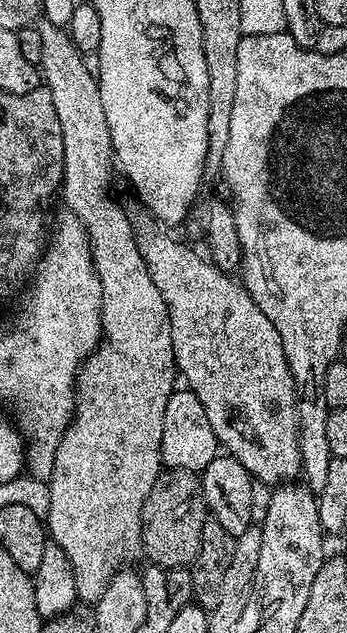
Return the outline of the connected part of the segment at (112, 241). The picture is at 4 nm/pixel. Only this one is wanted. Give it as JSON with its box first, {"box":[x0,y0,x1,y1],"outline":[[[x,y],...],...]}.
{"box":[38,22,178,604],"outline":[[[40,22],[39,29],[42,36],[42,58],[38,65],[38,69],[42,75],[42,82],[43,85],[47,86],[48,91],[50,92],[50,96],[54,96],[54,112],[58,112],[58,124],[62,124],[62,148],[64,149],[64,180],[62,185],[66,188],[68,201],[71,202],[73,210],[76,210],[76,213],[81,215],[81,218],[84,218],[84,222],[87,222],[87,225],[84,227],[84,231],[88,236],[92,237],[92,245],[95,246],[95,255],[92,257],[92,263],[94,264],[94,268],[99,268],[100,272],[96,275],[98,280],[100,281],[100,288],[102,290],[102,304],[101,304],[101,320],[102,320],[102,328],[104,329],[103,338],[100,341],[96,350],[93,351],[92,355],[85,360],[83,366],[79,369],[79,374],[76,375],[76,408],[72,412],[72,421],[68,423],[68,427],[64,430],[64,435],[62,436],[62,440],[58,444],[58,448],[56,449],[56,455],[54,456],[54,460],[52,461],[52,476],[50,481],[47,483],[48,486],[48,514],[46,513],[46,529],[50,535],[51,541],[56,542],[62,548],[62,552],[66,552],[66,556],[70,556],[70,564],[74,568],[74,576],[76,577],[76,596],[77,599],[81,603],[84,604],[94,604],[97,602],[100,597],[102,596],[102,592],[106,592],[106,588],[110,584],[110,580],[112,577],[115,576],[117,570],[123,570],[129,564],[132,564],[132,561],[135,560],[136,557],[140,558],[142,554],[143,548],[143,540],[142,536],[140,535],[140,513],[142,512],[143,508],[143,501],[146,500],[146,496],[150,493],[150,488],[153,487],[154,482],[158,480],[161,471],[162,471],[162,463],[164,461],[164,457],[162,456],[162,420],[166,416],[166,404],[168,403],[168,397],[171,396],[174,387],[177,385],[178,382],[178,371],[176,369],[176,361],[174,360],[174,344],[170,340],[170,316],[168,315],[168,309],[166,308],[166,300],[162,300],[162,292],[158,292],[158,288],[154,288],[154,280],[150,280],[150,272],[146,272],[146,264],[142,260],[142,252],[138,252],[138,244],[136,243],[136,237],[134,236],[134,232],[130,228],[130,222],[126,215],[120,214],[120,211],[116,209],[116,206],[113,206],[111,199],[107,198],[108,196],[108,172],[109,170],[114,168],[114,155],[112,153],[112,141],[110,140],[110,128],[106,124],[106,112],[102,108],[102,97],[99,96],[99,84],[97,82],[97,75],[91,74],[86,68],[86,64],[84,63],[83,57],[81,55],[80,49],[74,45],[72,39],[68,36],[67,29],[61,28],[60,30],[56,26],[51,26],[48,22]]]}

